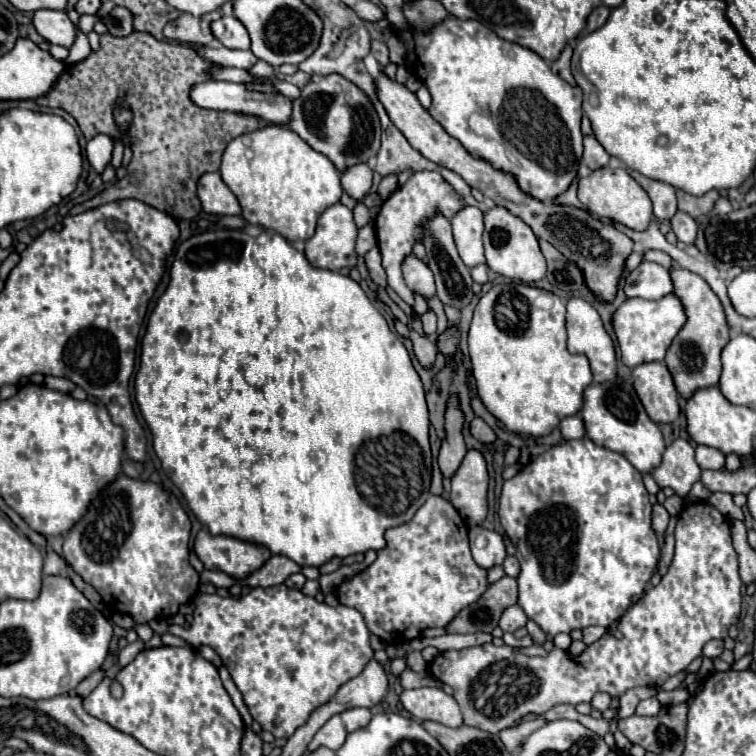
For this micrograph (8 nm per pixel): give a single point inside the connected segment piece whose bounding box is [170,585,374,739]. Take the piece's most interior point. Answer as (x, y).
(287, 653)

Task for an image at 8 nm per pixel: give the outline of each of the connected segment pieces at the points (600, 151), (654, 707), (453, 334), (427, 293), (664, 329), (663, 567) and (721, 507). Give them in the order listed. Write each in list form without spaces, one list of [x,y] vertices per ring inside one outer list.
[[[584,137],[584,157],[582,163],[588,169],[600,169],[606,167],[610,161],[610,155],[606,153],[606,149],[596,141],[596,137]]]
[[[650,697],[650,699],[640,701],[638,707],[636,707],[636,715],[646,715],[646,717],[658,715],[658,699],[656,697]]]
[[[448,329],[440,339],[438,339],[438,349],[446,355],[446,357],[450,357],[450,355],[456,355],[456,345],[458,345],[458,341],[460,341],[460,333],[458,333],[458,329]]]
[[[410,255],[410,259],[406,259],[406,263],[402,263],[402,273],[404,273],[406,285],[412,289],[412,293],[422,295],[424,299],[432,299],[436,295],[432,271],[416,255]]]
[[[670,293],[658,301],[646,299],[626,299],[612,315],[612,325],[616,339],[620,343],[620,359],[626,367],[636,367],[646,361],[664,361],[664,355],[674,339],[674,335],[686,323],[686,315],[682,311],[680,299]]]
[[[666,535],[664,537],[664,545],[660,547],[660,561],[658,561],[660,575],[664,575],[668,571],[672,555],[674,555],[674,535]]]
[[[713,492],[711,497],[708,499],[708,503],[718,509],[726,517],[744,521],[744,513],[740,507],[735,505],[731,494]]]

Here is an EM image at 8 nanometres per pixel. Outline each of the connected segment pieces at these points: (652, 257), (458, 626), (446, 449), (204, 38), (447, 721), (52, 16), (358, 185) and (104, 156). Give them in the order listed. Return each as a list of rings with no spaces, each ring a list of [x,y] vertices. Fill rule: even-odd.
[[[646,251],[646,253],[644,253],[644,261],[654,261],[654,263],[658,263],[658,265],[666,267],[666,269],[674,267],[674,261],[670,259],[670,255],[666,255],[666,253],[662,253],[662,251]]]
[[[504,575],[500,581],[490,585],[476,603],[462,609],[446,629],[448,633],[478,633],[478,631],[492,633],[492,629],[498,625],[502,611],[514,605],[516,599],[518,599],[516,579]]]
[[[452,397],[446,411],[446,439],[442,441],[438,453],[438,465],[444,477],[452,477],[466,455],[466,445],[462,439],[462,423],[464,415],[458,409],[458,399]]]
[[[182,13],[178,19],[170,21],[164,27],[164,37],[170,41],[186,43],[186,45],[210,45],[214,41],[210,22],[216,17],[218,17],[218,13],[208,13],[202,17]]]
[[[420,687],[400,693],[400,703],[420,721],[436,721],[448,727],[462,725],[462,713],[452,695],[446,695],[440,687]]]
[[[36,11],[34,13],[34,27],[36,31],[54,45],[62,45],[66,49],[72,47],[72,43],[76,41],[76,27],[74,23],[68,19],[66,11]]]
[[[360,163],[358,167],[350,167],[350,171],[340,175],[342,179],[342,187],[344,191],[356,199],[362,201],[366,197],[366,193],[372,187],[372,169],[366,163]]]
[[[96,135],[88,141],[86,145],[86,155],[88,155],[88,161],[90,165],[102,173],[104,167],[110,163],[110,157],[112,157],[112,137],[108,135]]]

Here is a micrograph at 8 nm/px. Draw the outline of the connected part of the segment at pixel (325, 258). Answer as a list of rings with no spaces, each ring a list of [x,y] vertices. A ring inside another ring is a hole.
[[[342,203],[328,207],[318,219],[316,235],[306,241],[306,257],[308,257],[310,265],[330,269],[330,271],[338,271],[342,267],[352,269],[356,265],[356,251],[354,251],[356,235],[358,235],[358,227],[354,225],[352,211],[348,207],[344,207]]]

